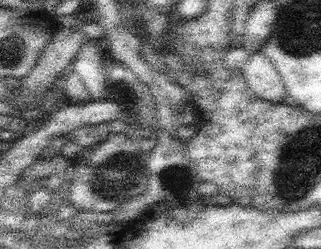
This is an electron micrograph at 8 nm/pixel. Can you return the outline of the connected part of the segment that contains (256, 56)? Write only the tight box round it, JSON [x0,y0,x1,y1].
[242,53,287,102]

